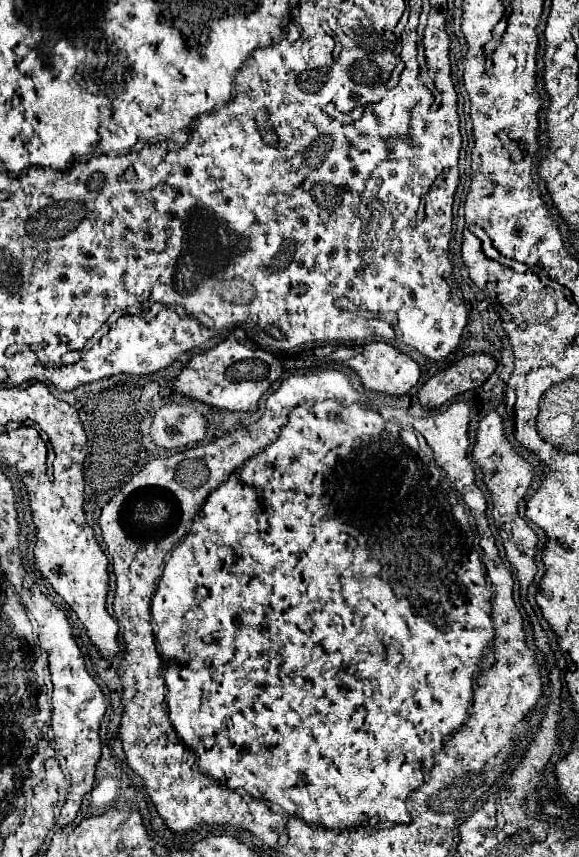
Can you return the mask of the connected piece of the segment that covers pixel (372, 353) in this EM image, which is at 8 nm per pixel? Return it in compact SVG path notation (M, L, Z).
M370 343L362 355L344 363L358 373L364 387L390 395L406 395L420 379L418 363L386 343Z

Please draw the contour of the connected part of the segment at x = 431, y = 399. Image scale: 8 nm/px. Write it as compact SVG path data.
M488 353L462 357L446 371L432 375L420 389L420 403L428 409L440 409L448 399L482 385L496 369L496 359Z

